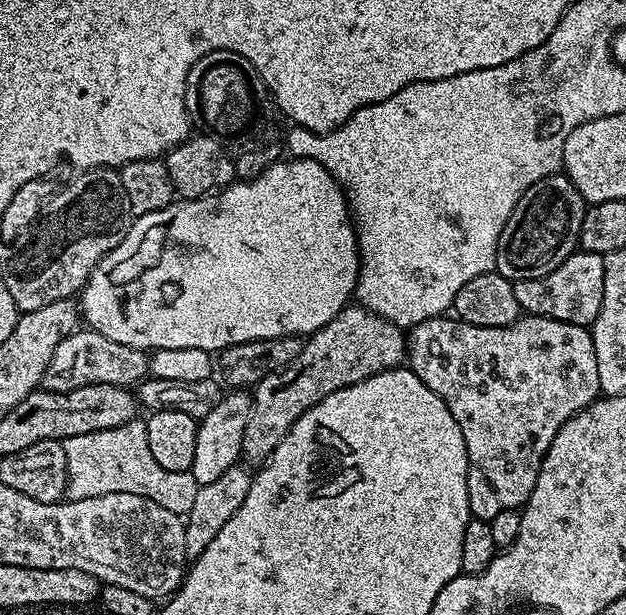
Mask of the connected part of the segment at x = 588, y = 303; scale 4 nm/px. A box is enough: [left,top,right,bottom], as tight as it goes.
[512,252,604,327]

